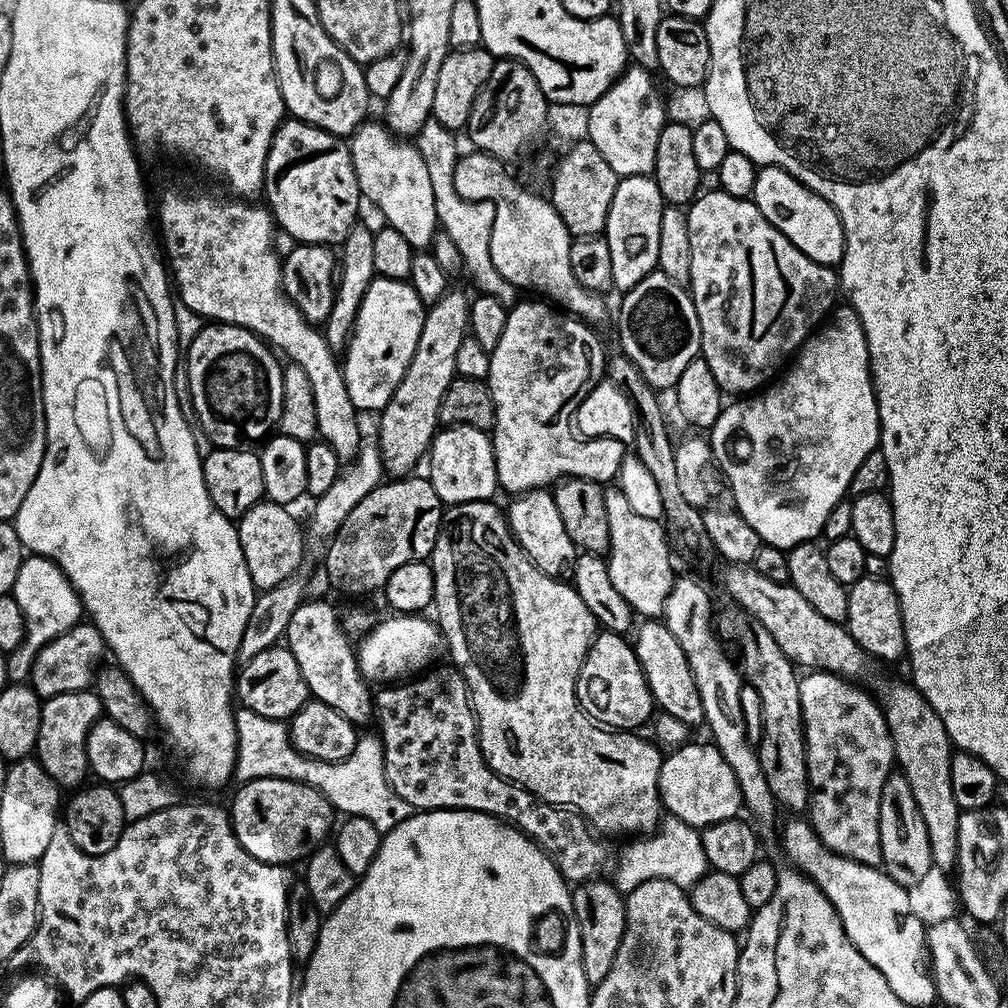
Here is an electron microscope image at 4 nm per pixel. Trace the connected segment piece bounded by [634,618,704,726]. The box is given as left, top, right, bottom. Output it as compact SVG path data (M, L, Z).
M648 618L643 621L644 624L640 629L637 627L636 640L634 639L634 647L636 657L644 671L644 677L651 686L652 699L655 707L659 709L665 716L673 716L678 718L678 722L689 726L698 726L704 724L704 710L702 708L702 698L698 692L698 686L694 682L694 674L690 670L690 662L686 662L686 654L682 654L682 646L678 646L678 638L674 638L674 634L670 634L670 630L659 619Z

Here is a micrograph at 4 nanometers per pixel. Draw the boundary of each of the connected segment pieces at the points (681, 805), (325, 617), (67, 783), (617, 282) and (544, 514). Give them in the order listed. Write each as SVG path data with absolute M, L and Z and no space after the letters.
M705 742L705 744L692 743L685 743L683 746L669 751L672 752L669 756L667 753L663 757L660 766L660 798L663 807L671 815L677 816L682 822L693 824L696 828L703 829L714 822L733 819L739 813L736 811L741 811L742 801L740 798L740 787L734 778L734 770L730 770L726 758L722 758L720 751L708 742Z
M311 598L305 599L298 610L294 610L286 633L286 647L294 654L311 695L326 702L326 706L334 706L334 710L338 710L338 714L351 724L371 725L374 720L374 692L368 689L371 688L369 681L360 672L360 661L351 642L341 613L336 613L335 606Z
M83 688L70 694L54 694L40 705L38 738L36 739L35 759L50 774L50 778L61 789L76 790L89 779L90 769L86 754L86 738L96 720L101 719L102 709L95 691Z
M651 175L626 176L617 183L614 202L602 233L610 246L610 274L612 288L623 294L638 286L642 278L657 271L658 233L662 227L662 210L666 201Z
M536 488L532 492L519 493L513 500L516 501L506 508L508 528L512 531L512 537L532 559L534 566L538 566L538 570L557 578L571 577L578 549L570 534L566 534L566 525L562 523L562 514L558 514L555 495L551 491Z

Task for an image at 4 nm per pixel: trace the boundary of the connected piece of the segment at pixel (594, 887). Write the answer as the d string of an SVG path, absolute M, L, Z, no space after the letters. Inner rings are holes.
M604 878L585 880L571 889L574 914L578 918L578 930L582 938L582 970L590 986L598 985L614 966L614 954L622 942L626 930L625 897L615 884Z

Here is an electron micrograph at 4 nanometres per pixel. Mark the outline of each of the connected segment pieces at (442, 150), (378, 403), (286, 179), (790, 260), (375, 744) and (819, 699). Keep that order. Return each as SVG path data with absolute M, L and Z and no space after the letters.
M429 119L416 132L414 143L422 162L426 162L426 171L430 174L430 186L434 190L434 210L436 222L441 229L447 230L454 238L454 246L464 259L464 272L472 275L479 291L485 296L493 296L505 306L517 303L518 289L498 274L490 256L491 227L495 224L495 203L490 200L467 201L454 188L454 170L458 159L456 152L457 133L451 128L442 126L442 122Z
M377 276L370 282L366 298L362 298L362 306L358 306L358 318L342 356L350 402L354 402L361 413L379 413L390 402L398 382L402 382L410 366L410 358L414 358L425 311L425 304L408 280Z
M285 119L274 134L266 158L262 192L263 195L268 195L266 204L275 223L300 244L339 246L343 244L346 234L350 234L350 230L358 223L359 216L356 215L360 212L362 197L352 165L351 147L333 132L315 128L313 124L308 124L304 120Z
M721 190L706 192L697 195L686 208L690 226L690 282L687 287L698 314L700 355L725 393L752 394L777 375L776 367L799 349L824 315L825 319L833 311L832 299L836 292L838 296L838 276L829 265L806 258L802 250L795 248L762 215L751 199L732 197Z
M237 707L236 714L236 771L235 779L240 782L262 778L282 778L302 782L318 790L332 804L337 813L345 817L361 816L370 822L381 834L394 830L406 818L414 814L406 798L398 798L388 785L384 769L384 745L379 735L361 735L354 746L354 754L331 764L303 756L292 747L288 737L288 724L282 720L271 720L256 714L254 710Z
M805 671L800 676L798 698L802 698L806 764L812 787L812 799L806 812L816 837L835 856L845 856L856 864L877 867L882 861L882 846L878 838L878 806L882 802L882 786L896 764L894 742L884 711L867 687L833 672Z

